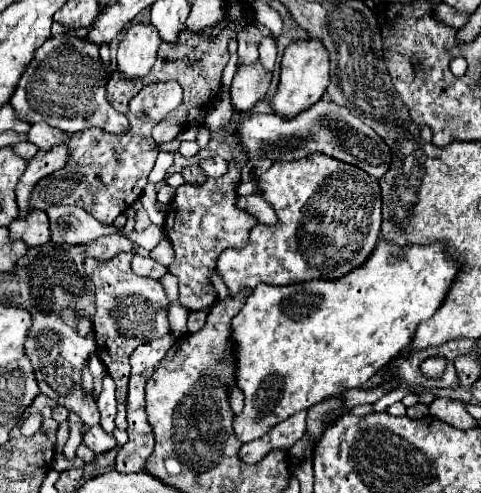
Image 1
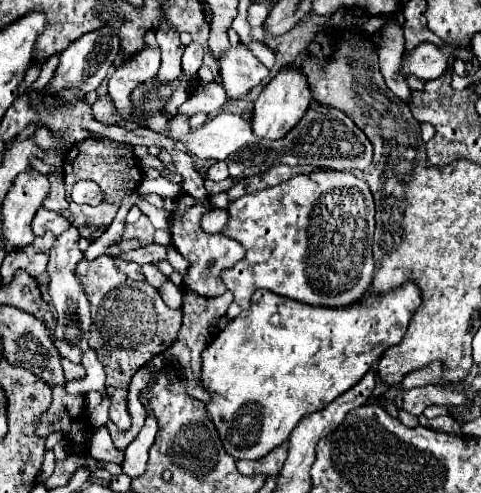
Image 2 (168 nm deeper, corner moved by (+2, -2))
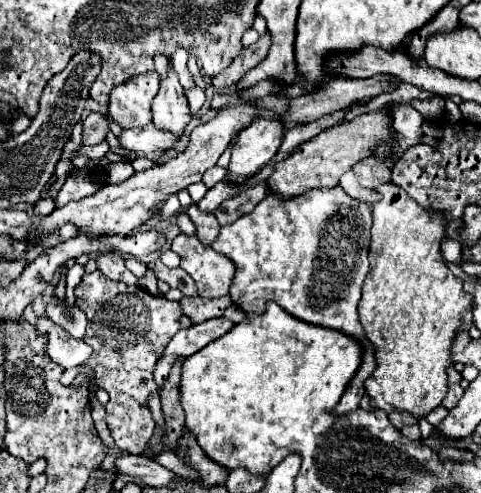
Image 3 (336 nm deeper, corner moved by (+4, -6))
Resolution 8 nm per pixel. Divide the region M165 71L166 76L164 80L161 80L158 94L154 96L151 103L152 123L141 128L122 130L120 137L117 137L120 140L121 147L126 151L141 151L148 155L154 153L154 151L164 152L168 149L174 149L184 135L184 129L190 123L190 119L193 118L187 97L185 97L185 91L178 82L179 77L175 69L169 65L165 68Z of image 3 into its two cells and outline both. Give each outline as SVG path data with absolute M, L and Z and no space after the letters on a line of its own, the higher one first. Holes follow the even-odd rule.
M169 65L165 71L166 76L161 80L158 94L154 96L151 103L152 123L157 129L170 131L180 140L193 116L175 69Z
M153 123L141 128L122 130L120 137L117 138L126 151L141 151L147 155L154 151L164 152L174 149L179 143L170 131L161 131Z

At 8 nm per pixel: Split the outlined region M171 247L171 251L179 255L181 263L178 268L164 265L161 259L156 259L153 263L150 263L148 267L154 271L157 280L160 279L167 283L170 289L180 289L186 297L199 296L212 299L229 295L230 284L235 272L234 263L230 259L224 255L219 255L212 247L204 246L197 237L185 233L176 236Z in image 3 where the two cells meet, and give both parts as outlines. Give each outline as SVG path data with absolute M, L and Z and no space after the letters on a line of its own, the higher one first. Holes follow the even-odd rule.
M181 233L173 239L171 251L177 253L184 269L194 280L199 297L217 298L229 295L235 266L230 259L204 246L195 236Z
M156 259L153 263L150 263L148 267L154 271L157 280L160 279L164 283L167 283L170 289L180 289L186 297L199 296L194 280L179 266L178 268L171 268L164 265L161 259Z

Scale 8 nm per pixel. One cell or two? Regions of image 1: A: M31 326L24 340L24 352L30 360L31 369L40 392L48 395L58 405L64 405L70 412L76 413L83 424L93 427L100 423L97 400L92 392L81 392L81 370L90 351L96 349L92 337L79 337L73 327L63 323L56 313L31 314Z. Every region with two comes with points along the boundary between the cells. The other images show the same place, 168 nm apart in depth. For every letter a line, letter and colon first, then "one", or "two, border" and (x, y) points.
A: one

